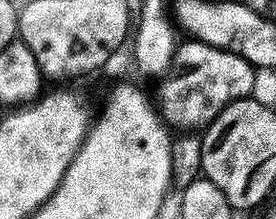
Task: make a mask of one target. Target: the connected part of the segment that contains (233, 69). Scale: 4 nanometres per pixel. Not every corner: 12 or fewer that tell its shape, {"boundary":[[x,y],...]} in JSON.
{"boundary":[[177,46],[158,107],[165,124],[200,129],[257,72],[232,51]]}

